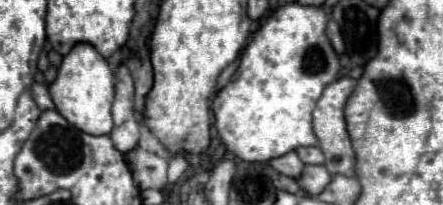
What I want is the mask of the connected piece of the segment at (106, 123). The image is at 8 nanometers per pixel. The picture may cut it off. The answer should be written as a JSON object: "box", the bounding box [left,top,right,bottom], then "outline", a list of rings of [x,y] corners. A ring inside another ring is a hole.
{"box":[50,44,114,136],"outline":[[[76,44],[70,54],[64,56],[56,80],[50,84],[50,96],[56,104],[56,110],[70,122],[74,128],[102,136],[112,130],[112,102],[114,102],[114,72],[108,66],[106,58],[98,56],[96,48],[90,44]]]}

